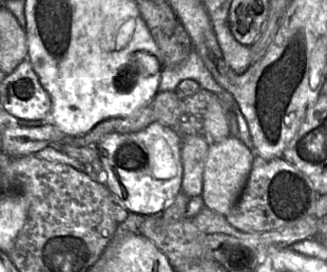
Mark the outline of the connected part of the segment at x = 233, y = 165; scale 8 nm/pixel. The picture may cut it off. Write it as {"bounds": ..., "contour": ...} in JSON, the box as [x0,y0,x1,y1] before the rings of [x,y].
{"bounds":[202,137,255,216],"contour":[[[236,137],[210,142],[203,172],[202,198],[205,207],[223,216],[229,214],[247,183],[254,156],[255,153]]]}

